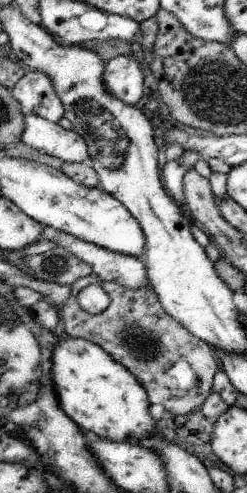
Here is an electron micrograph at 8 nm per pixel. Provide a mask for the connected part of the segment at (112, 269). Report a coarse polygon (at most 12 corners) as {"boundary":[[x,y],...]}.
{"boundary":[[51,227],[41,239],[66,247],[101,281],[148,285],[140,257],[112,252]]}

